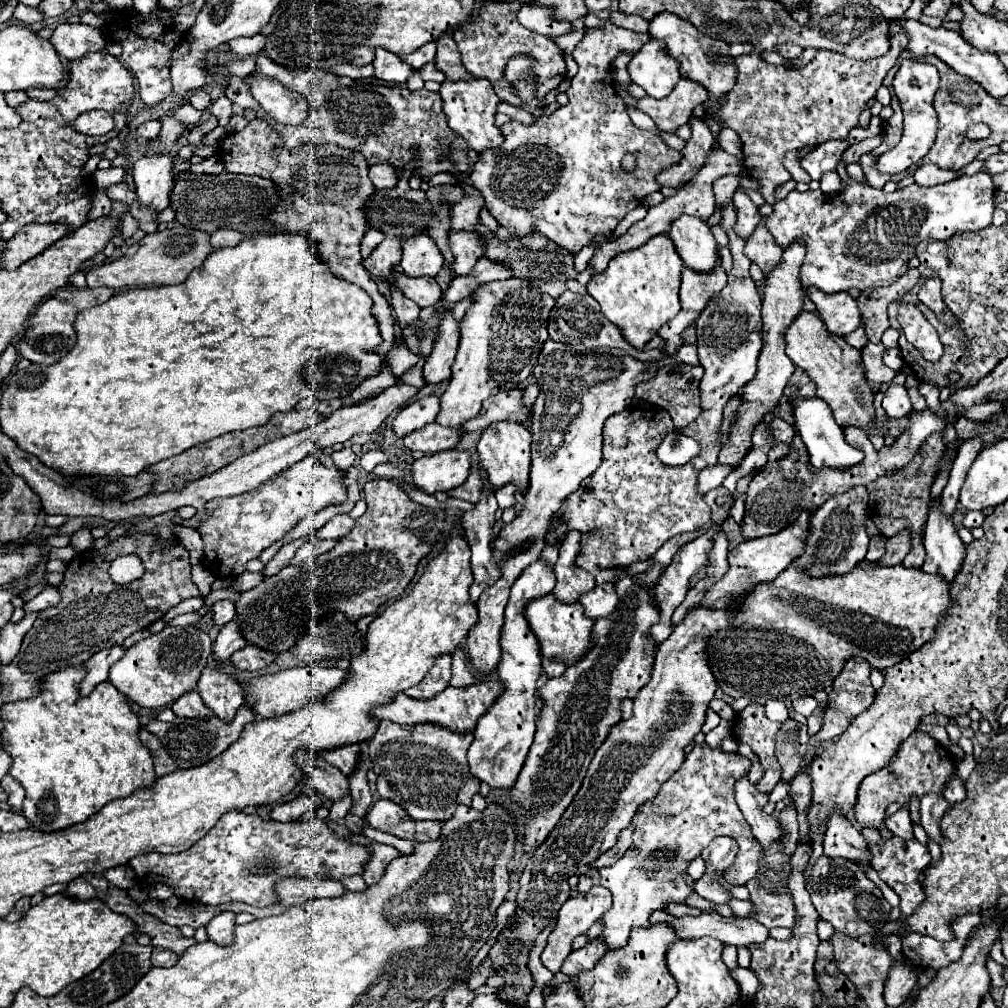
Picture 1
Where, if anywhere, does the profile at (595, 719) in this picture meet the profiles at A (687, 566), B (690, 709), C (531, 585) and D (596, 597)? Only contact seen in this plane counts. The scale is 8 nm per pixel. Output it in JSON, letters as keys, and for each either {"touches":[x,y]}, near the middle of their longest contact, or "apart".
{"A":{"touches":[653,623]},"B":{"touches":[581,784]},"C":{"touches":[532,740]},"D":{"touches":[616,606]}}

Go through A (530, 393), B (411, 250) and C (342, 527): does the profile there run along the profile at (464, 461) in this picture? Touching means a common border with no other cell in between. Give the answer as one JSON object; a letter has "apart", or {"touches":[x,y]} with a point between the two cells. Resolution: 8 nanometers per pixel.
{"A":"apart","B":"apart","C":"apart"}

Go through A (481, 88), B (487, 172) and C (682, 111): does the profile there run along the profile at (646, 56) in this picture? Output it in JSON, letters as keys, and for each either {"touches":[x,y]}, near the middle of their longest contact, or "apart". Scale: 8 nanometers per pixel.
{"A":"apart","B":{"touches":[642,46]},"C":{"touches":[667,95]}}

